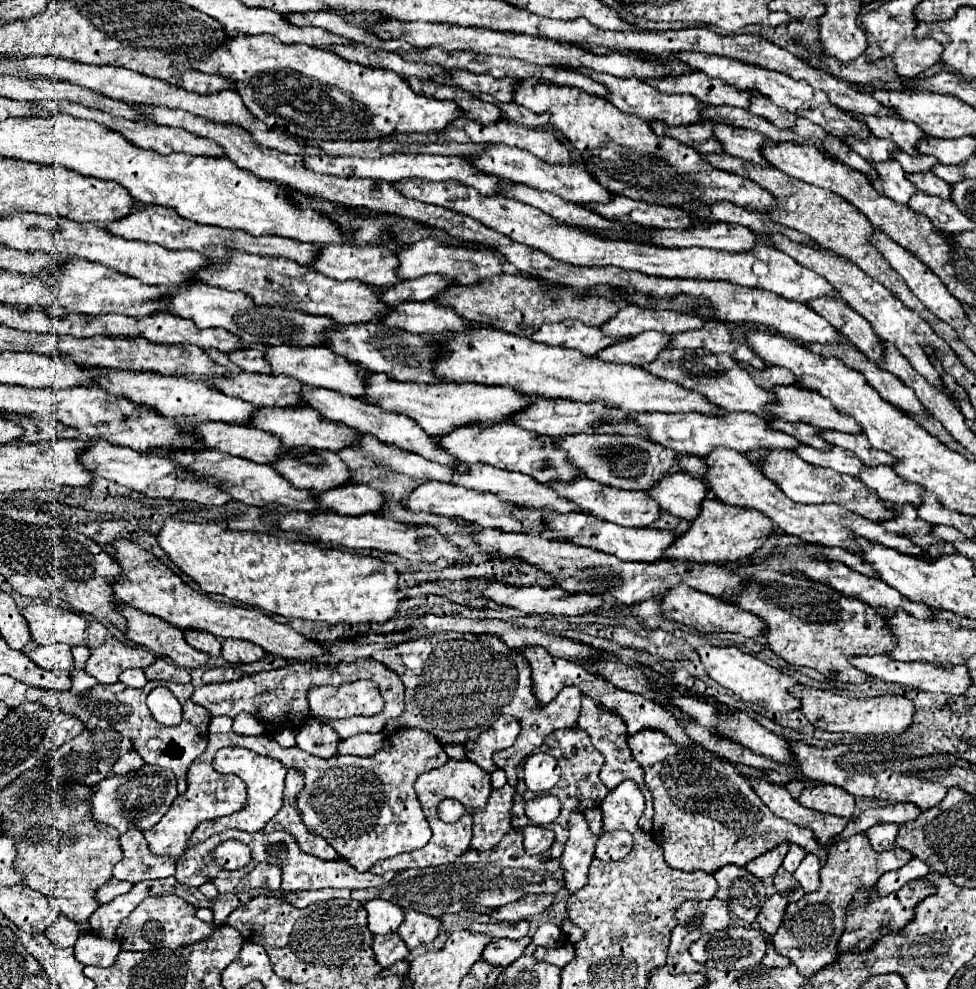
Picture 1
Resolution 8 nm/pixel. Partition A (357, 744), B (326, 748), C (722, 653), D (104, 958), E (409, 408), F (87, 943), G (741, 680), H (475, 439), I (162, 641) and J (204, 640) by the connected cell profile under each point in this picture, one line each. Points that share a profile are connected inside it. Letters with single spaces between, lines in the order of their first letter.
A
B
C G
D F
E
H
I
J

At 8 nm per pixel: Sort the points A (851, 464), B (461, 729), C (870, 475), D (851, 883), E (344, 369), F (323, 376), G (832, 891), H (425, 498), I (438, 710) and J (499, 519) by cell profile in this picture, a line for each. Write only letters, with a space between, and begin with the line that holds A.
A
B I
C
D G
E F
H J

